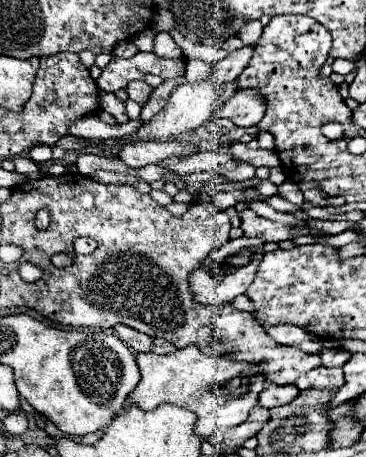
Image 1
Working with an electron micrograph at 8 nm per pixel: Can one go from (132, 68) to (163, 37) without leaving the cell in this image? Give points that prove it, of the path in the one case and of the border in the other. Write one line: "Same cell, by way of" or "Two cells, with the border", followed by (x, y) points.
Two cells, with the border (153, 51), (162, 58), (172, 59), (183, 57)

